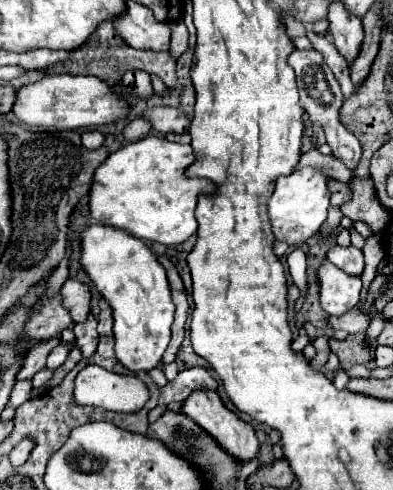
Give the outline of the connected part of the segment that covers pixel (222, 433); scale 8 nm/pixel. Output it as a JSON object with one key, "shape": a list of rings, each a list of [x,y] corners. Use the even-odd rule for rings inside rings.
{"shape":[[[198,388],[194,392],[190,392],[190,396],[186,400],[182,400],[180,410],[188,416],[192,416],[192,420],[196,420],[200,426],[204,426],[206,432],[210,432],[212,436],[216,436],[216,440],[220,440],[220,444],[224,444],[224,448],[228,448],[228,452],[232,452],[232,456],[236,456],[236,460],[244,460],[248,462],[250,458],[256,456],[260,442],[256,438],[256,430],[252,424],[244,422],[242,418],[238,418],[232,410],[228,410],[224,406],[224,402],[220,400],[216,390],[208,390],[208,388]]]}

